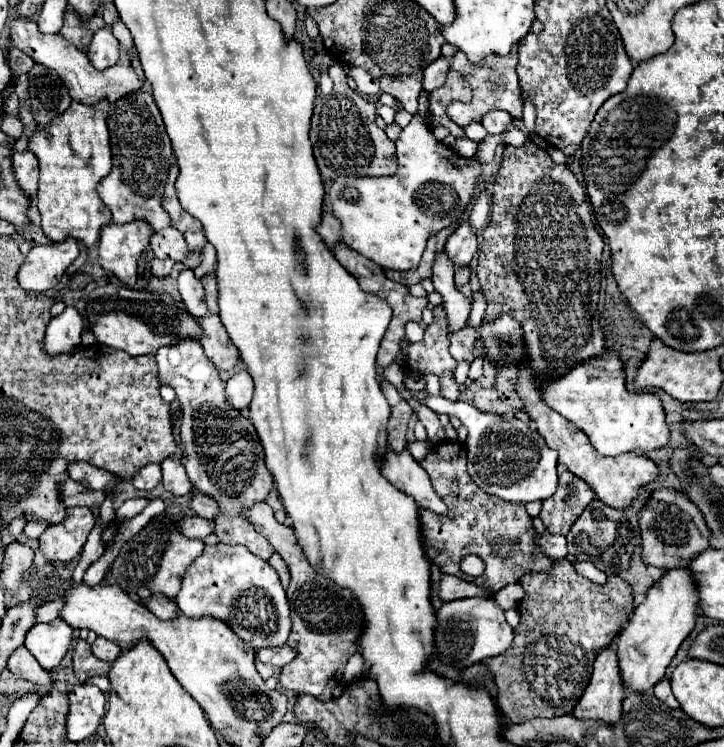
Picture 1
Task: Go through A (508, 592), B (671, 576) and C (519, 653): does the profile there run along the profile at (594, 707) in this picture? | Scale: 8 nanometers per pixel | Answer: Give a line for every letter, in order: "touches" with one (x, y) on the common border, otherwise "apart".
A: apart
B: touches (619, 666)
C: touches (590, 675)

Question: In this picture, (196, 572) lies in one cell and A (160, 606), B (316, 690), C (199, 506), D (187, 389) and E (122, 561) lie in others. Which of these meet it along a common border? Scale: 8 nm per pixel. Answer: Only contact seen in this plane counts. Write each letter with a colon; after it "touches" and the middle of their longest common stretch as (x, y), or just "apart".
A: touches (177, 605)
B: touches (289, 616)
C: apart
D: touches (246, 549)
E: touches (186, 570)

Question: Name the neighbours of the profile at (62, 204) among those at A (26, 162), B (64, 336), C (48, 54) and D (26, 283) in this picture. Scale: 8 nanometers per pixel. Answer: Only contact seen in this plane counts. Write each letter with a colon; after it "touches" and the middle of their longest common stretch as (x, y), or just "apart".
A: touches (38, 168)
B: apart
C: touches (93, 103)
D: touches (69, 237)

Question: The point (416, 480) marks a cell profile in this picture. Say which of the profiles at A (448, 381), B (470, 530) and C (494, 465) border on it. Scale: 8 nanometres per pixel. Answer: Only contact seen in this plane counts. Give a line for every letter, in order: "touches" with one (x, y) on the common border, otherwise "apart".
A: apart
B: touches (436, 493)
C: apart

